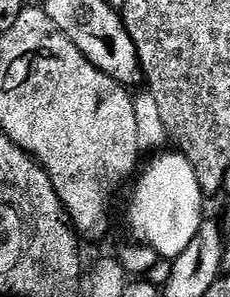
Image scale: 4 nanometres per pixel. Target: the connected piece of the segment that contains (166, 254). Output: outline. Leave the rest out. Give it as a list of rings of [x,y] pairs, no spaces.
[[[165,150],[152,159],[132,185],[129,228],[138,245],[153,248],[161,258],[172,258],[191,246],[191,238],[195,238],[203,219],[201,207],[207,203],[207,197],[199,186],[199,178],[195,178],[195,170],[191,170],[191,162],[180,152]]]

